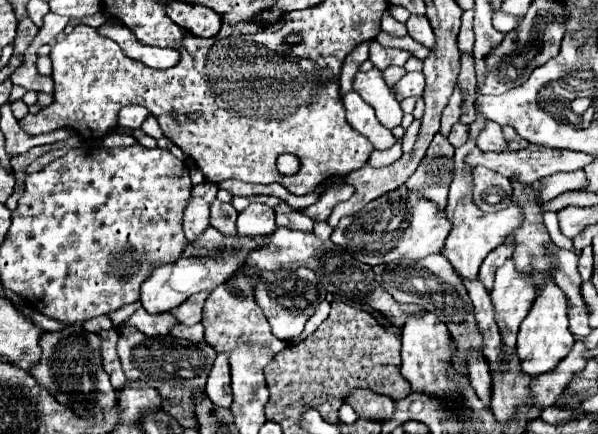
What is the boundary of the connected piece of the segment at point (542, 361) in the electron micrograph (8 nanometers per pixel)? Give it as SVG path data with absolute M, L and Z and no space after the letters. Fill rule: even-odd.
M550 278L542 284L542 288L540 288L538 296L534 298L534 304L518 332L516 352L522 362L522 372L536 376L536 374L554 370L556 362L560 362L572 348L572 342L574 342L574 334L568 330L568 298L558 288L558 284Z

